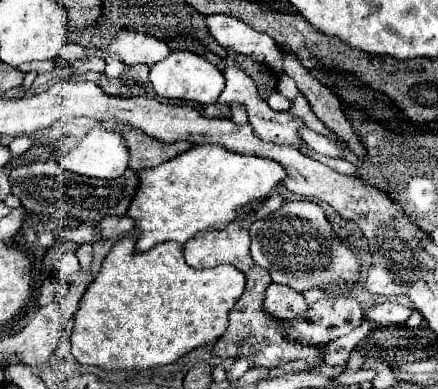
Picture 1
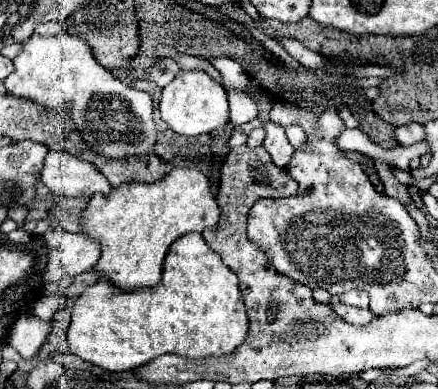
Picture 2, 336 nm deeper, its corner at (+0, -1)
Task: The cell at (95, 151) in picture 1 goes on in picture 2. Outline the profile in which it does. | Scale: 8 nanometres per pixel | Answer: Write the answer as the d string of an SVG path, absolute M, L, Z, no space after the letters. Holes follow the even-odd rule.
M53 149L45 157L41 179L61 197L91 197L95 193L111 193L113 189L105 175L95 165L89 165L89 161Z

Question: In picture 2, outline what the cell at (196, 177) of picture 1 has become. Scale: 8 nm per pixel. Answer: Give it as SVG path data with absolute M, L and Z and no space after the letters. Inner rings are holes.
M175 167L155 183L125 183L109 195L93 195L83 215L83 233L97 239L103 249L95 271L121 289L141 289L161 281L163 257L177 237L215 227L219 215L221 209L211 195L209 179L195 167Z

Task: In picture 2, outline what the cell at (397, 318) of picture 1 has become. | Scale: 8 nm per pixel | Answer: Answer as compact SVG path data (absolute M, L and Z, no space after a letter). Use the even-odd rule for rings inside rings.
M353 289L353 291L345 293L345 295L341 295L339 299L341 299L341 303L345 303L345 305L369 309L369 295L367 295L365 291L361 291L361 289Z

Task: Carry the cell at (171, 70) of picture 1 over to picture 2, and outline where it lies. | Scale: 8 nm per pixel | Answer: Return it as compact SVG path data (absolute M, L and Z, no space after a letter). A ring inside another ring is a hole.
M179 71L177 77L163 87L161 101L159 101L161 119L179 135L197 137L203 133L211 133L221 129L229 121L229 107L227 107L227 93L225 89L213 81L205 71Z

